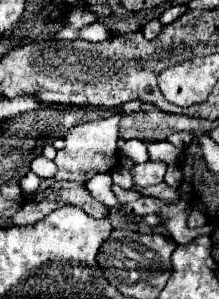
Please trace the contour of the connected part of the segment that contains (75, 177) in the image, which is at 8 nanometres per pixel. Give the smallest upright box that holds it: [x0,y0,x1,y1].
[39,114,121,192]

